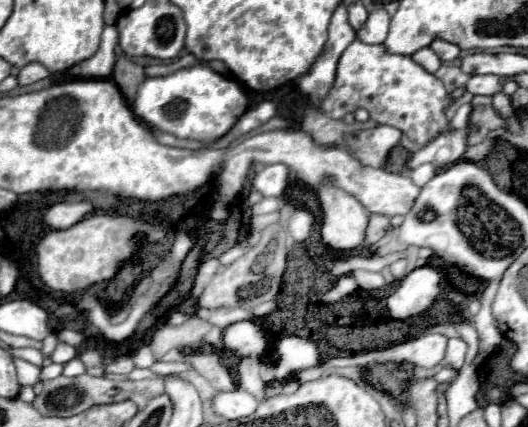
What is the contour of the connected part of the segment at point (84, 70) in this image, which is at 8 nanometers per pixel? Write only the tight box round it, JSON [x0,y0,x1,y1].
[75,26,119,78]

